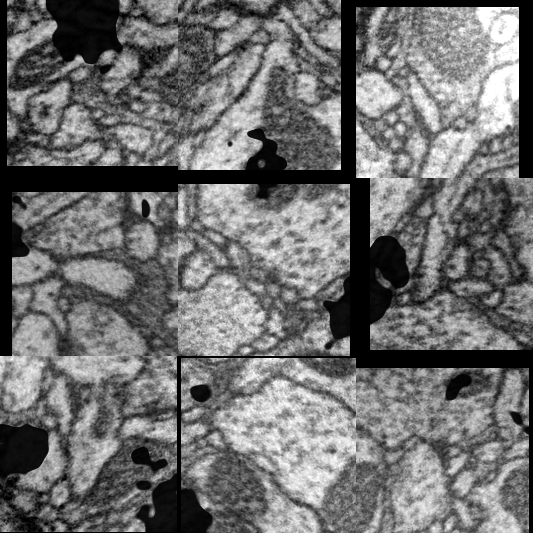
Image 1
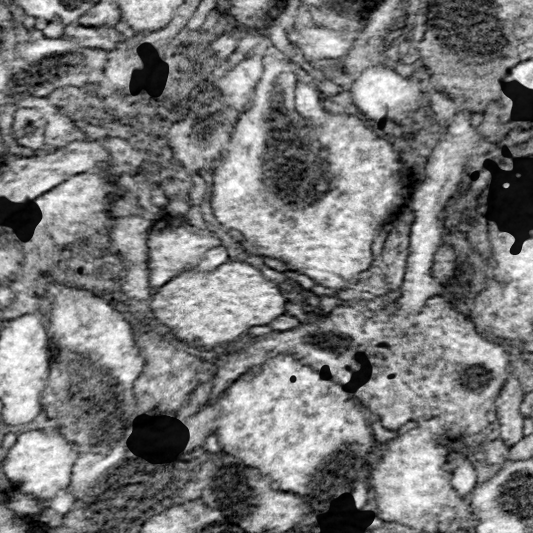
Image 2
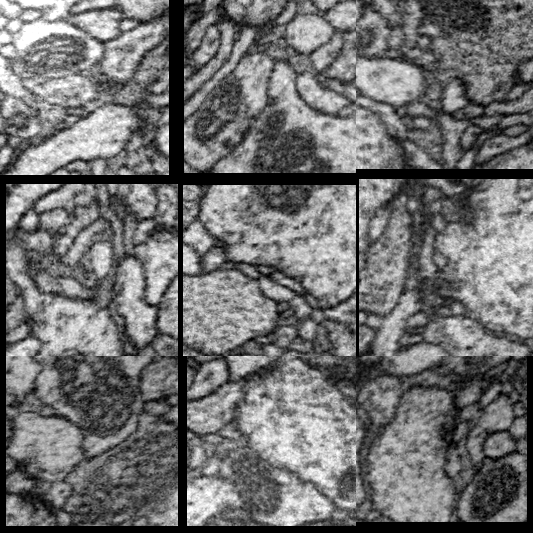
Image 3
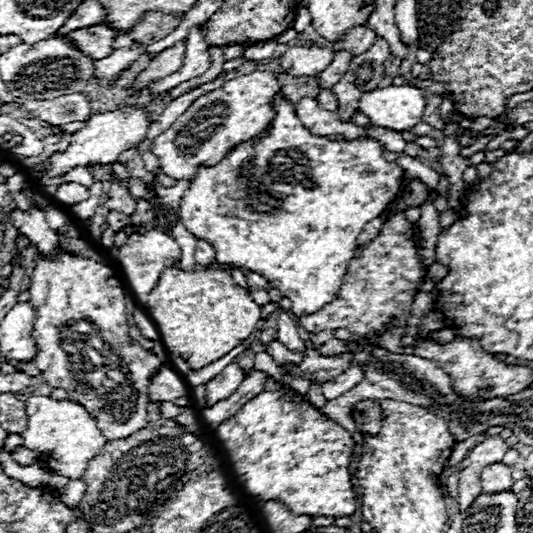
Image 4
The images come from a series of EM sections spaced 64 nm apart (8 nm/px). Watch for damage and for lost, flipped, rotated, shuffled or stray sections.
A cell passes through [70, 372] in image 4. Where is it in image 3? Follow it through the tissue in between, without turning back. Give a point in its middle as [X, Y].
[100, 395]

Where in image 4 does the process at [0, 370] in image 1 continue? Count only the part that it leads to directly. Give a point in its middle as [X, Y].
[14, 335]

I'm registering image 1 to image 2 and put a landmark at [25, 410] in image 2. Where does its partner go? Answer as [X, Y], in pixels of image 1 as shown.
[24, 395]

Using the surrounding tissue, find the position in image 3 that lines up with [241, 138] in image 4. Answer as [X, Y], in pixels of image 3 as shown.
[255, 125]

